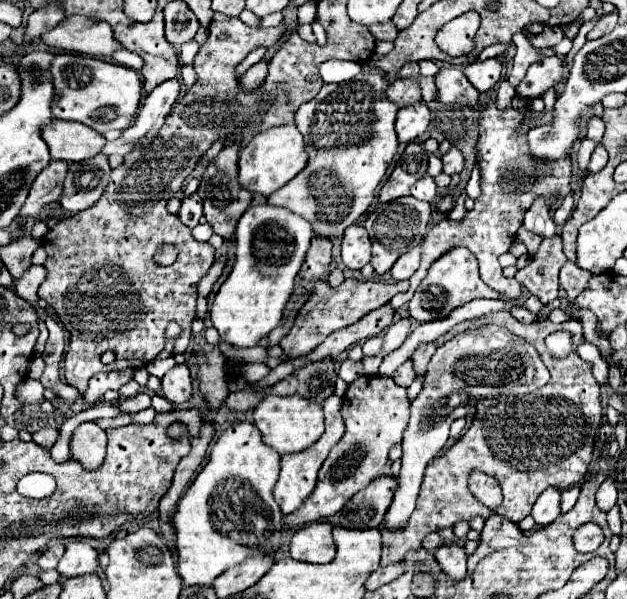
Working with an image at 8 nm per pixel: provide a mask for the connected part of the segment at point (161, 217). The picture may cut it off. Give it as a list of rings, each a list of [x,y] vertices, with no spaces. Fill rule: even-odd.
[[[120,165],[94,207],[62,219],[42,239],[48,253],[44,261],[48,275],[38,295],[56,311],[70,333],[64,379],[80,393],[86,393],[88,379],[94,373],[138,369],[154,361],[164,349],[164,333],[170,321],[182,327],[180,353],[184,353],[190,323],[196,317],[196,287],[214,263],[214,247],[196,241],[178,215],[168,213],[166,203],[136,203],[128,209],[116,201],[116,193],[140,193],[140,175],[130,185],[126,179],[124,165]],[[166,243],[176,245],[180,255],[174,265],[160,267],[152,255]],[[106,349],[116,353],[116,363],[102,365],[100,355]]]

